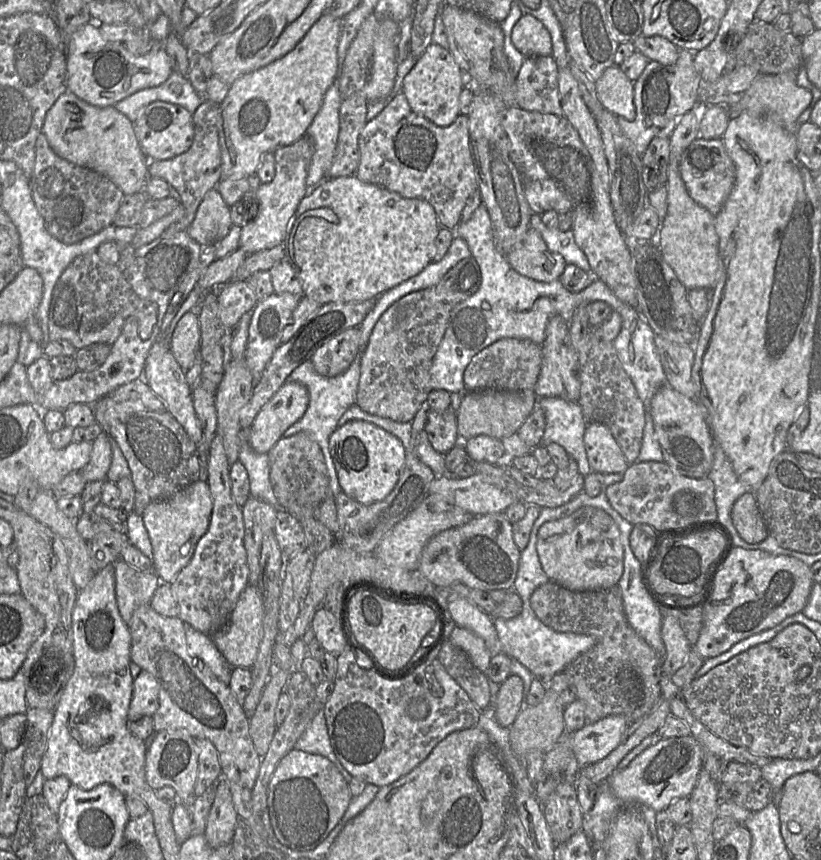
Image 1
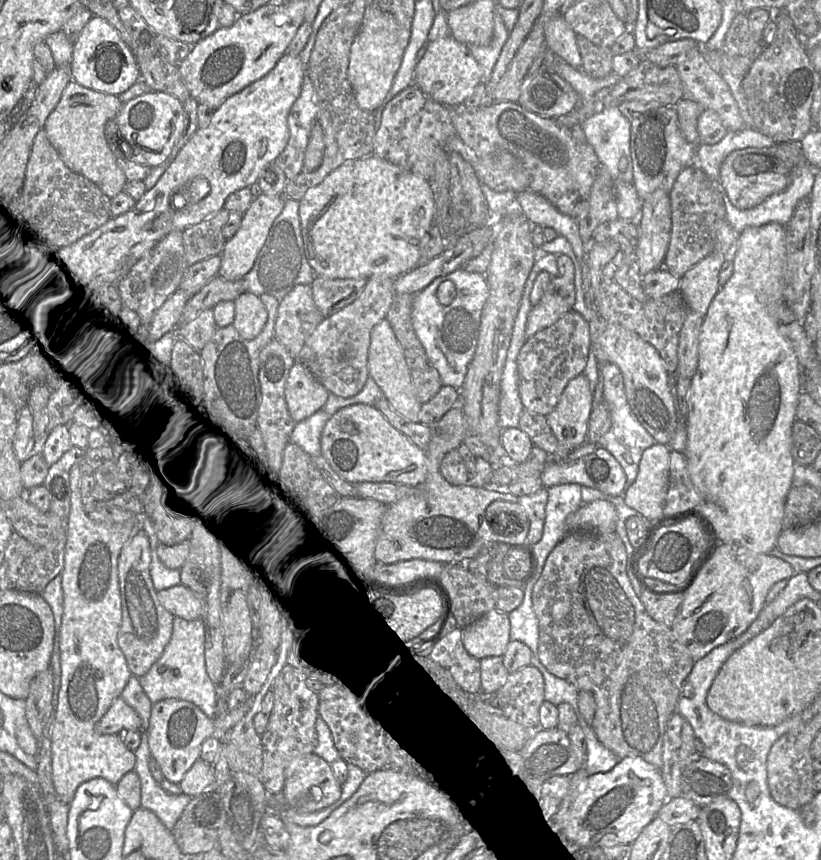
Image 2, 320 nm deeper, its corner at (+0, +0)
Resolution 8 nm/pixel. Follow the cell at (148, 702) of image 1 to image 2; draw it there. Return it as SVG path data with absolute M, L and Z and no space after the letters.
M119 697L96 724L100 734L116 734L122 730L140 731L141 720L135 710Z

